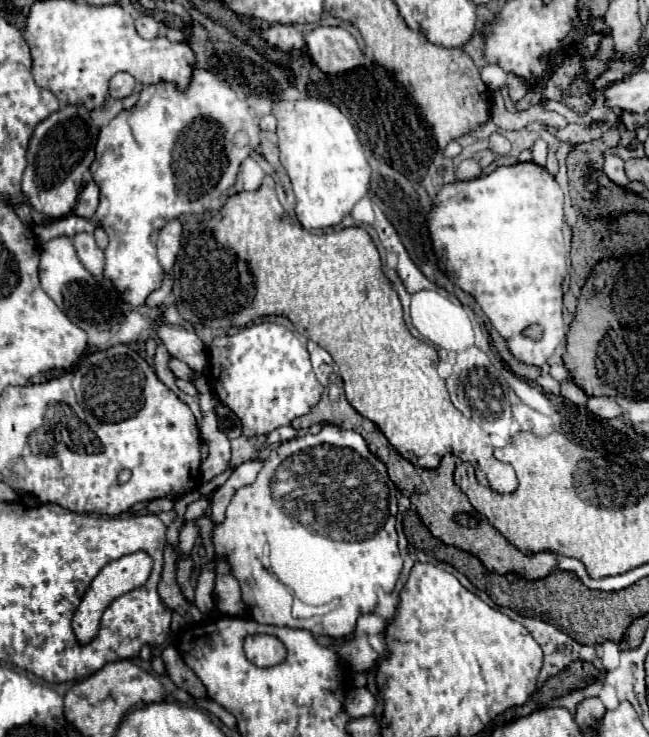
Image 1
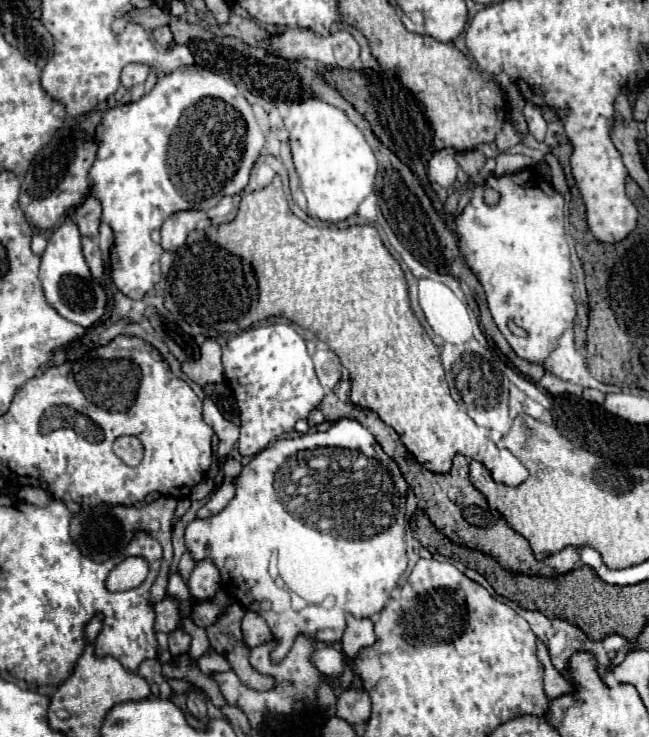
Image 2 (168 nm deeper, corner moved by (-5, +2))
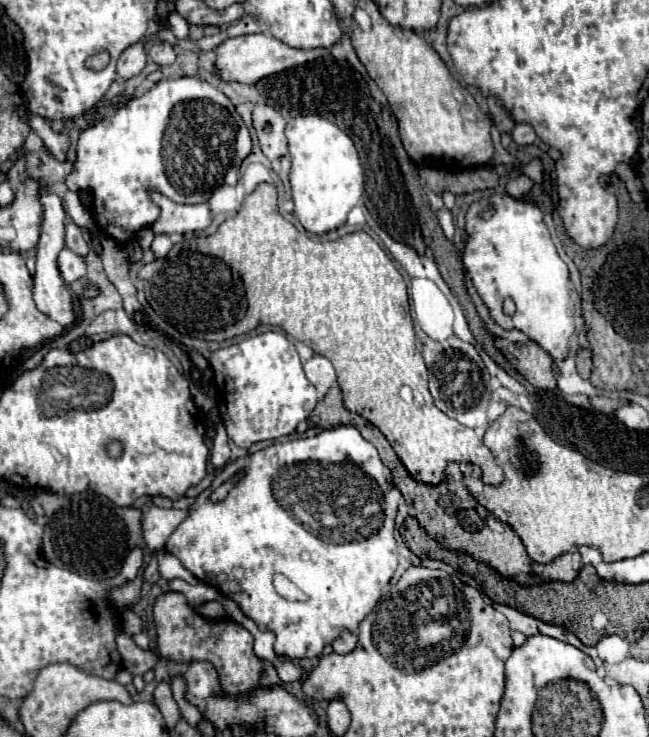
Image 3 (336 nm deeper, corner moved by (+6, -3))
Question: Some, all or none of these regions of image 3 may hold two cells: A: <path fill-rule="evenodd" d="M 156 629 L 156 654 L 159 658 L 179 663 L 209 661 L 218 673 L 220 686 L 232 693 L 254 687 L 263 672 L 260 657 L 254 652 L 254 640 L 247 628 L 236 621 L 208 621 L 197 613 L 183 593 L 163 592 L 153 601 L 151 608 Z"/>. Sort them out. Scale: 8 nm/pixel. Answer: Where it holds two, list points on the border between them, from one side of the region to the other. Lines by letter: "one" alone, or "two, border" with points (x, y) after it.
A: one

